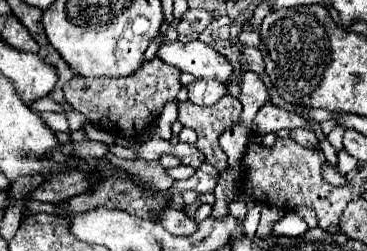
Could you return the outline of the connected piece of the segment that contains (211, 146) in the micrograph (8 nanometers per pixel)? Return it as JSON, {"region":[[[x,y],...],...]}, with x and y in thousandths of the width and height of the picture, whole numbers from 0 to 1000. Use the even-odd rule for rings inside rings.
{"region":[[[624,375],[580,422],[537,422],[526,406],[488,414],[488,486],[537,526],[542,606],[559,622],[559,645],[586,661],[597,685],[619,677],[619,622],[597,582],[597,542],[651,486],[657,446],[657,406]]]}

